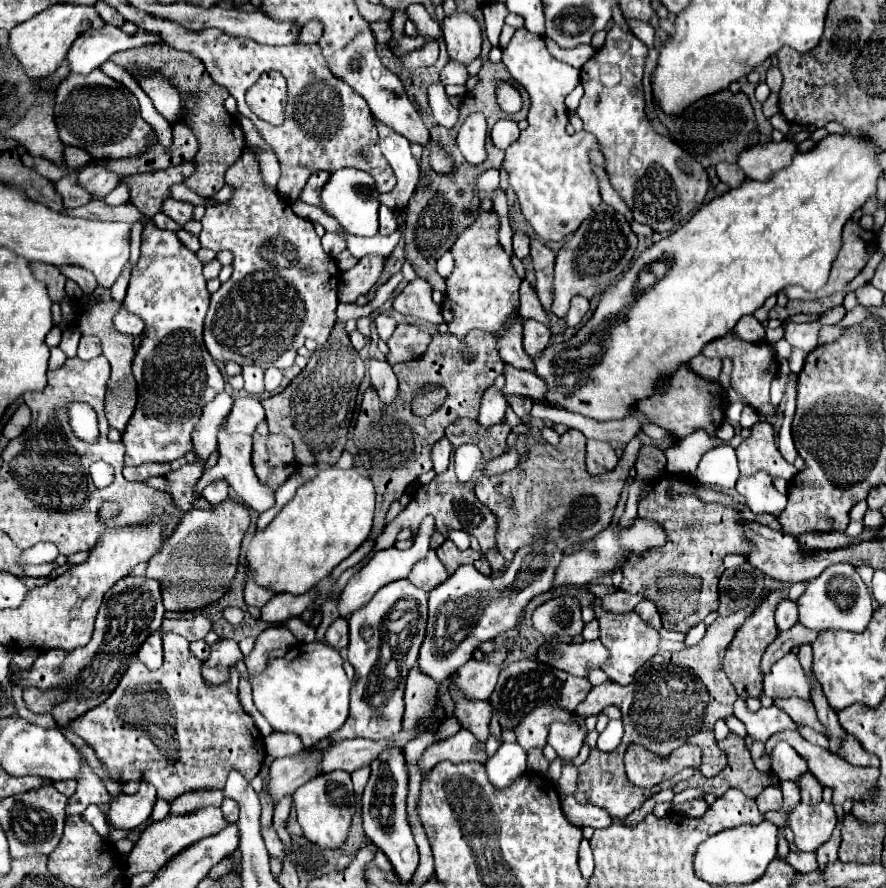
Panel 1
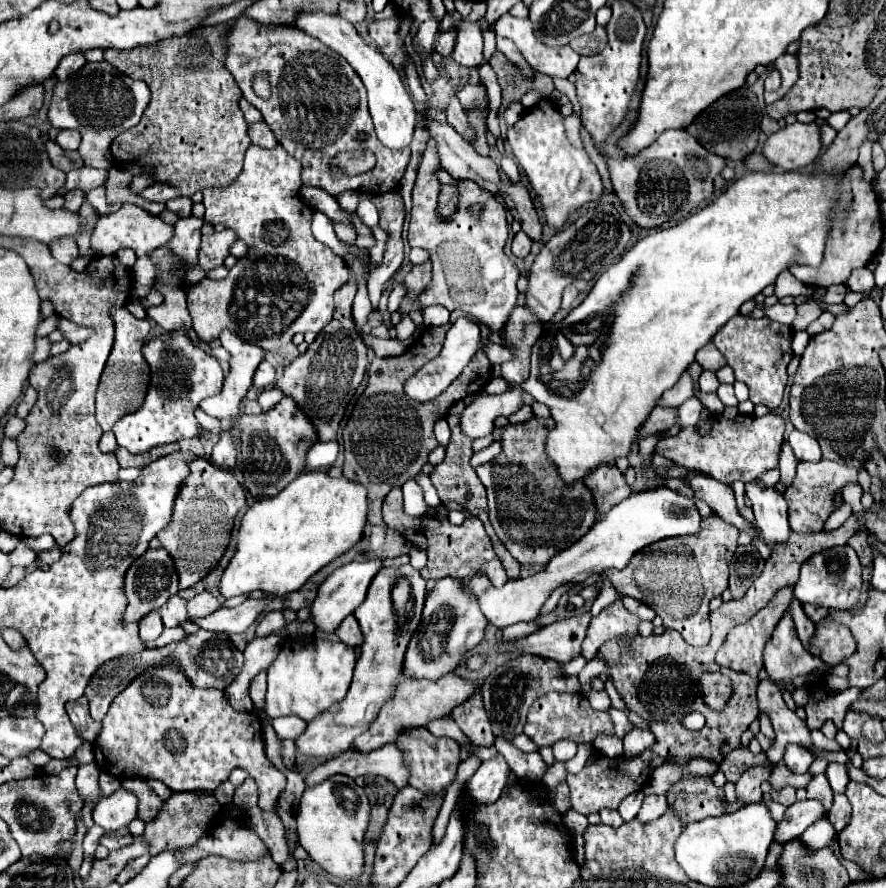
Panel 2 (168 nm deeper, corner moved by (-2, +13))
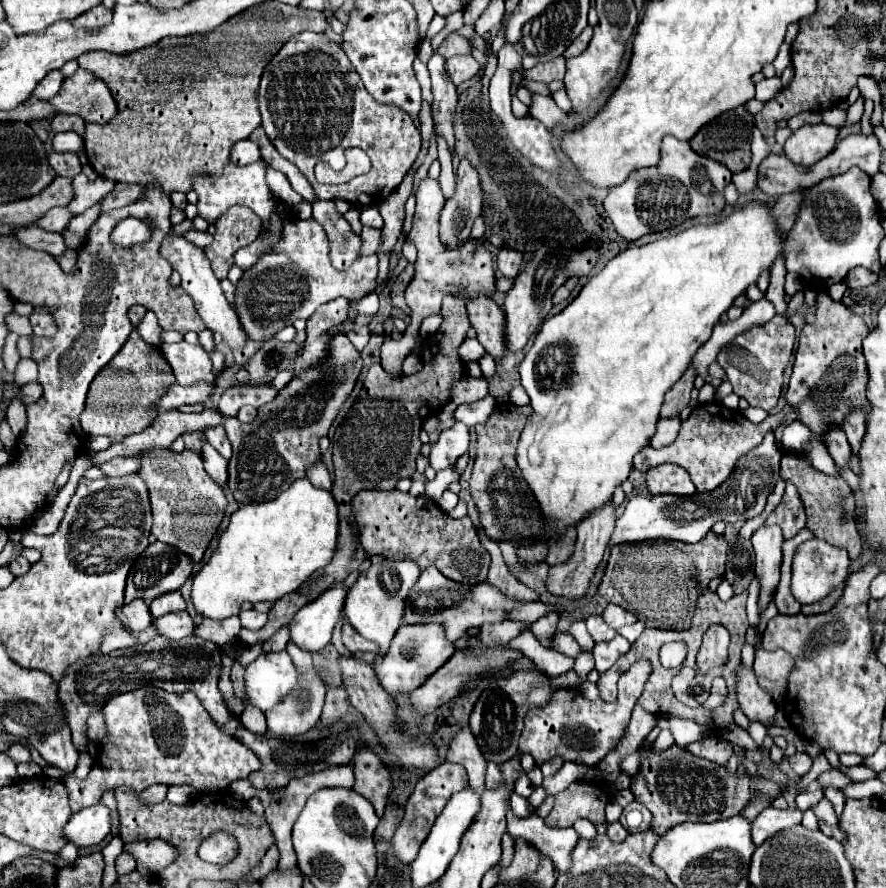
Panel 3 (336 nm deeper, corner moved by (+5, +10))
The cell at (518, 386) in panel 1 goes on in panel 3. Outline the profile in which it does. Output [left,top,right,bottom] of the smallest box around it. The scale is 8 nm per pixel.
[459,338,485,362]

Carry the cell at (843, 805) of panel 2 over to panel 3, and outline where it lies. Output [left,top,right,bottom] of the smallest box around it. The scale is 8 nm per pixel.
[825,788,845,816]

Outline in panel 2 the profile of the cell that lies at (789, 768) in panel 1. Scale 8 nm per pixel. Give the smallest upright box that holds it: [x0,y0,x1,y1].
[784,745,814,773]

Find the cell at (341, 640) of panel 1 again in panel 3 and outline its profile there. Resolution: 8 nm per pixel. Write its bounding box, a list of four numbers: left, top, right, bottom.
[341,622,377,654]

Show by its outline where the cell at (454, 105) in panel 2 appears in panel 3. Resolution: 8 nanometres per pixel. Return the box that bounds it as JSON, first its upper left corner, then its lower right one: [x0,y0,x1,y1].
[441,158,481,246]

